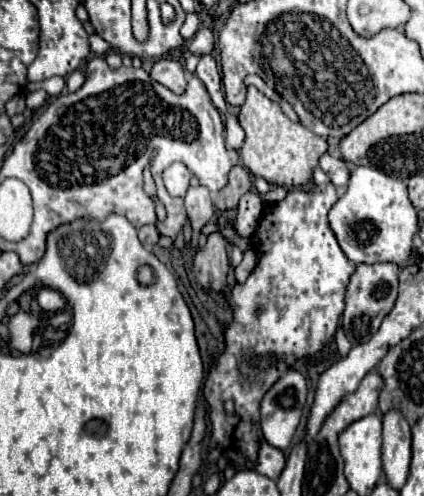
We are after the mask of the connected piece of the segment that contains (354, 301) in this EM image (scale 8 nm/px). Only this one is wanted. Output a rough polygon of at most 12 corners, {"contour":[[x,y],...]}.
{"contour":[[357,266],[341,320],[367,342],[397,300],[399,266]]}

